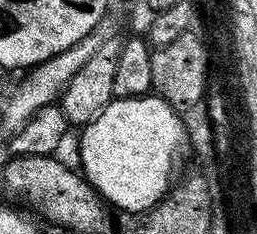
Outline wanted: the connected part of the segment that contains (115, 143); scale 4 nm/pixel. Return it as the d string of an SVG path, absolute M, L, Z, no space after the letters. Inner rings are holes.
M115 98L92 122L82 127L79 138L79 162L81 173L100 199L111 201L119 210L146 212L161 201L172 185L171 165L175 153L183 146L185 122L179 119L180 111L169 105L164 98Z

